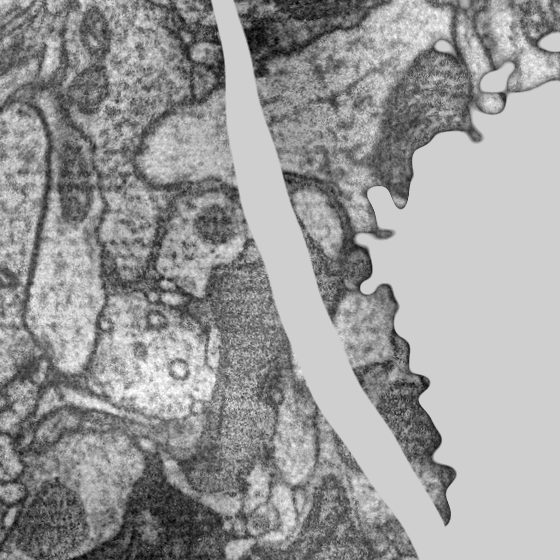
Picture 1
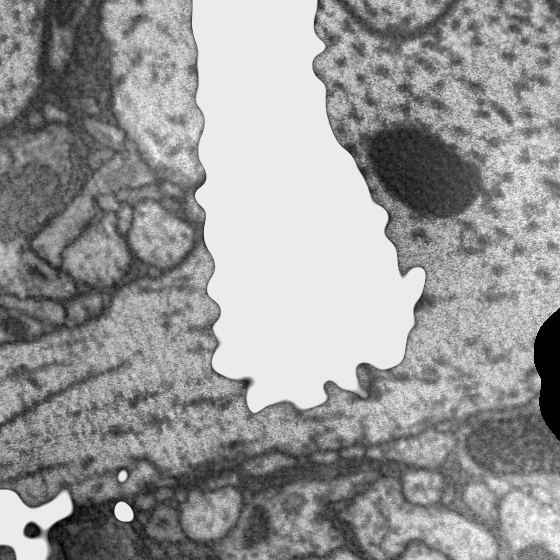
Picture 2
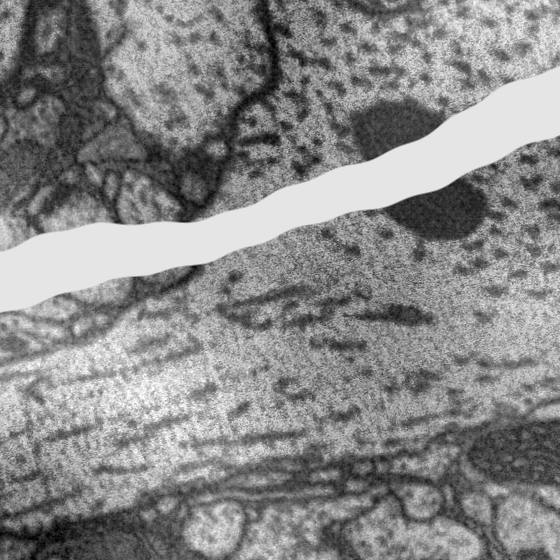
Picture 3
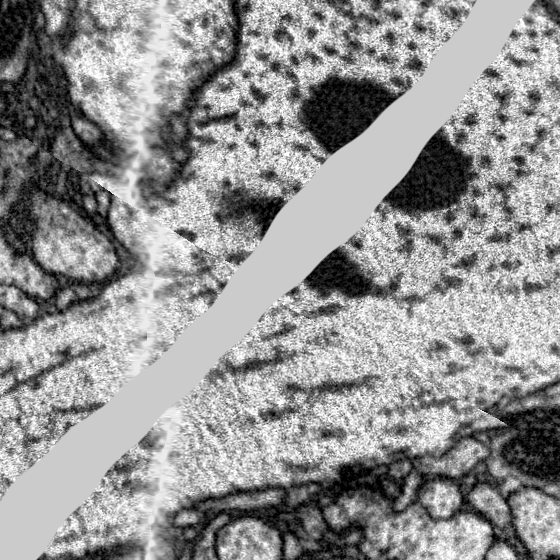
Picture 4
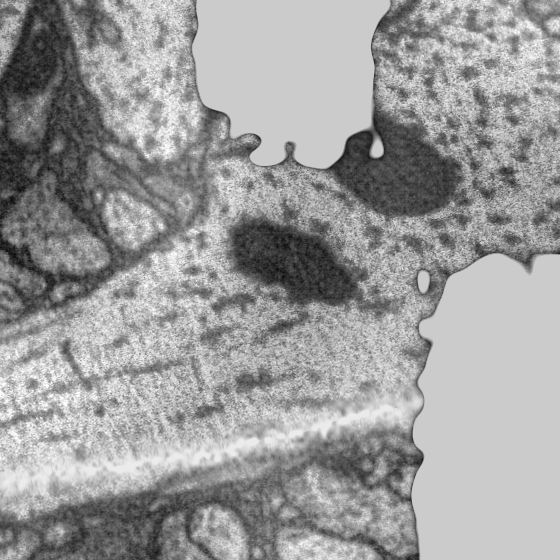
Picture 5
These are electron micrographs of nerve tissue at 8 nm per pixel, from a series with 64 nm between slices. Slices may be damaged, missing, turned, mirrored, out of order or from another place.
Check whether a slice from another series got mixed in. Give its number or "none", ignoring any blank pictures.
1

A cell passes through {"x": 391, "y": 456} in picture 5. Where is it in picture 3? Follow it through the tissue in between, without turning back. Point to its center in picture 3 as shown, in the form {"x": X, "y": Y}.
{"x": 294, "y": 534}

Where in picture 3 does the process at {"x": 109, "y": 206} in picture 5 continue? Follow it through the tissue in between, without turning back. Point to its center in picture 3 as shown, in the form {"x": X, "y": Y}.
{"x": 147, "y": 210}

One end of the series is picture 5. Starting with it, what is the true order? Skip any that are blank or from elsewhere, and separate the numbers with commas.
5, 4, 3, 2

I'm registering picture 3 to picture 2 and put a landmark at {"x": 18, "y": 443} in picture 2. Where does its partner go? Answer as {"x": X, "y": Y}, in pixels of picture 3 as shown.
{"x": 23, "y": 458}

